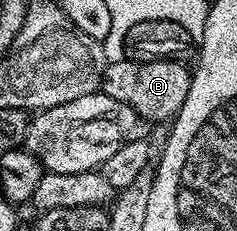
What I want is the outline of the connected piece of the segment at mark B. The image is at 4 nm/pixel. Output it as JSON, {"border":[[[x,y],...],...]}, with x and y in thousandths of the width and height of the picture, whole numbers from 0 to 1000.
{"border":[[[523,247],[485,273],[451,273],[422,394],[489,437],[523,437],[523,455],[565,472],[620,537],[650,541],[747,502],[776,455],[776,420],[793,420],[806,320],[806,294],[785,294],[751,255],[591,264]]]}

